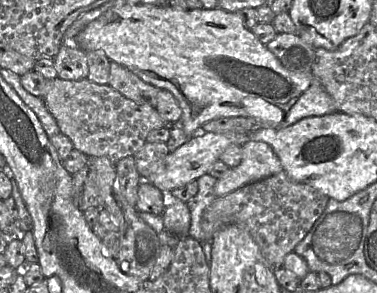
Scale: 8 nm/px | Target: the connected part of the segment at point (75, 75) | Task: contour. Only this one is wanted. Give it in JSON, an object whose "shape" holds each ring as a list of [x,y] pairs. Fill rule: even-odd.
{"shape":[[[63,43],[53,59],[58,77],[74,81],[88,78],[87,52],[77,47],[76,44]]]}

